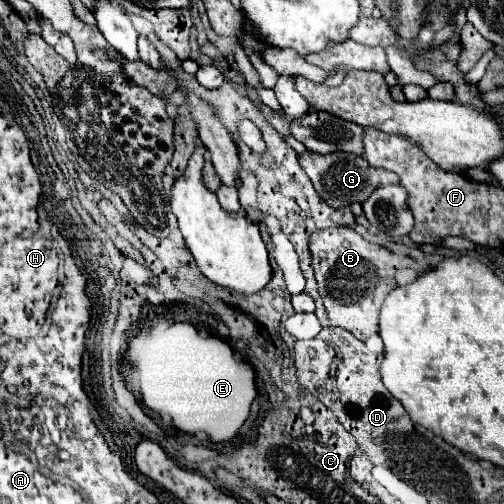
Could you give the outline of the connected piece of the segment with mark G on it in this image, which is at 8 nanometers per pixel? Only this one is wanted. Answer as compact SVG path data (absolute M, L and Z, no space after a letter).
M302 152L298 154L298 162L302 164L304 172L312 180L316 192L320 198L338 208L338 206L350 206L352 202L364 202L366 196L370 196L376 188L386 184L398 184L398 176L394 172L382 170L382 168L370 168L362 156L346 154L346 152L330 152L330 154L318 154L318 152Z

